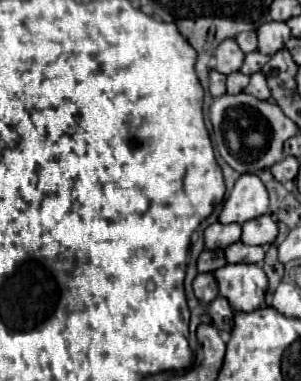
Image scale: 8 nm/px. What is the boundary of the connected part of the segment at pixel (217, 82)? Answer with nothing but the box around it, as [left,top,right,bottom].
[209,70,225,98]

